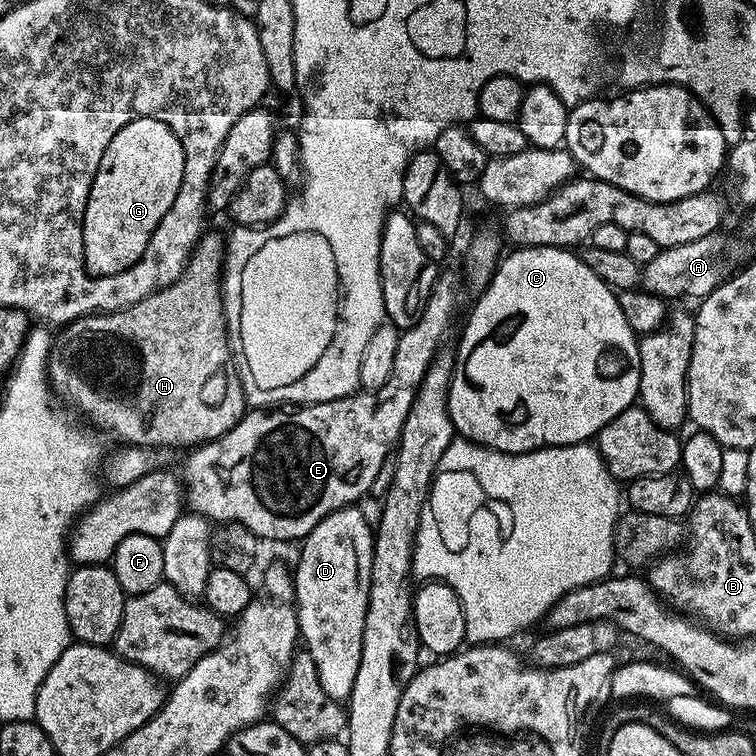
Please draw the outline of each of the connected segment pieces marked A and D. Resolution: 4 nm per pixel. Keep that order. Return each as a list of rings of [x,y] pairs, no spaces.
[[[719,231],[711,232],[698,242],[686,242],[682,246],[670,246],[660,249],[656,258],[643,265],[640,284],[643,291],[664,297],[665,301],[676,302],[679,296],[696,296],[703,298],[712,293],[726,278],[724,272],[724,251],[728,244],[720,237]]]
[[[345,505],[343,508],[336,508],[322,522],[318,522],[318,526],[301,543],[298,562],[292,572],[296,617],[303,647],[318,669],[322,690],[341,702],[347,701],[358,674],[362,656],[362,634],[365,633],[366,610],[369,606],[370,570],[373,569],[374,530],[358,509],[359,507],[353,505]]]

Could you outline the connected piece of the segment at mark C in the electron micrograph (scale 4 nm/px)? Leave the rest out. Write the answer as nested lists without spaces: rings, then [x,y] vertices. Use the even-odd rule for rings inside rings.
[[[517,247],[496,265],[492,281],[475,300],[460,336],[460,348],[455,349],[456,369],[448,395],[452,424],[463,439],[510,454],[557,444],[582,444],[637,403],[638,333],[626,322],[619,295],[575,251]]]

